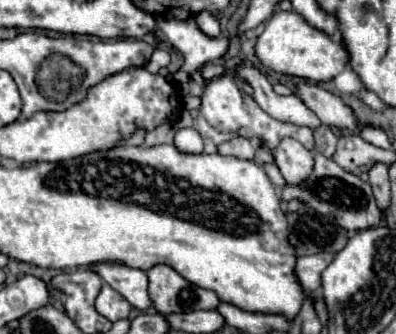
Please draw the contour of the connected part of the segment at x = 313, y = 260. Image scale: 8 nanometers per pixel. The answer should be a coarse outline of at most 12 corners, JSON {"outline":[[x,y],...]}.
{"outline":[[330,252],[298,258],[296,276],[308,294],[320,290]]}

